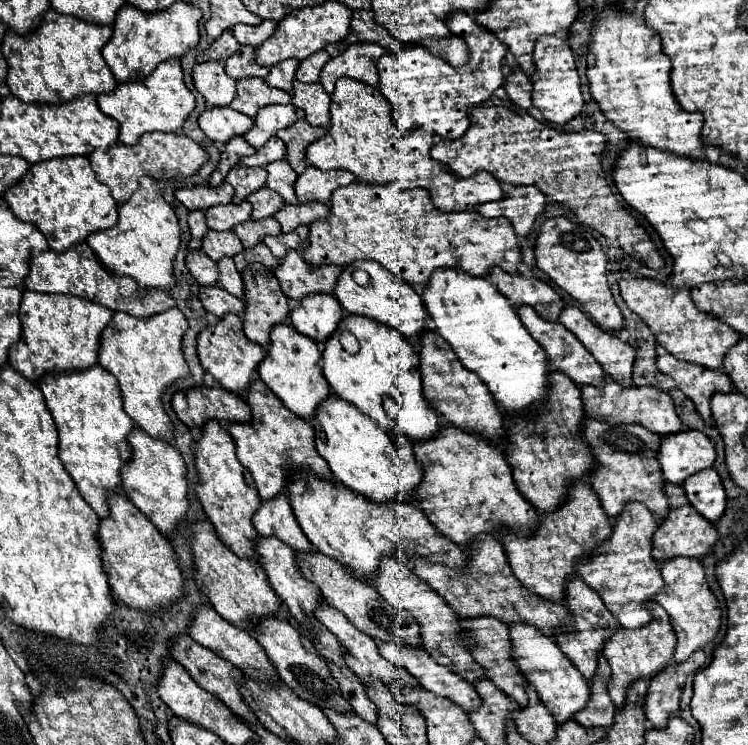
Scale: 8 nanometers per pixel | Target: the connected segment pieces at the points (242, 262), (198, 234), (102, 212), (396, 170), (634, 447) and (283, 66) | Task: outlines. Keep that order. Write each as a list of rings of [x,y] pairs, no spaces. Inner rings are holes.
[[[258,244],[258,246],[254,246],[252,250],[244,250],[242,254],[238,254],[238,258],[234,258],[234,262],[236,262],[236,270],[238,270],[240,274],[246,270],[246,266],[248,266],[250,262],[260,262],[262,266],[266,266],[266,268],[270,268],[270,270],[276,270],[276,268],[280,266],[280,262],[272,256],[270,248],[264,246],[264,244]]]
[[[200,210],[190,212],[188,224],[190,224],[190,234],[192,234],[192,240],[188,242],[188,250],[194,252],[194,250],[200,250],[200,248],[202,248],[202,238],[204,238],[204,234],[208,232],[204,212],[200,212]]]
[[[66,156],[32,164],[26,178],[6,190],[4,200],[14,216],[34,224],[46,236],[54,252],[66,252],[78,240],[82,242],[90,234],[118,224],[118,204],[106,184],[96,180],[86,156]]]
[[[340,78],[332,94],[330,122],[328,134],[306,150],[308,162],[320,170],[348,170],[364,184],[388,184],[398,180],[402,188],[426,188],[434,206],[442,212],[474,210],[484,202],[504,198],[504,192],[492,174],[480,172],[470,178],[462,178],[448,166],[442,166],[442,162],[430,158],[434,134],[422,130],[398,130],[390,114],[390,104],[378,88],[370,88],[364,82],[350,78]]]
[[[598,420],[584,422],[584,438],[594,450],[598,470],[592,474],[590,484],[600,498],[608,518],[618,518],[630,502],[642,502],[654,516],[668,514],[668,498],[664,494],[664,476],[658,462],[660,436],[644,430],[642,426],[616,426]]]
[[[284,60],[276,66],[270,68],[270,74],[266,76],[266,82],[272,86],[272,88],[280,88],[280,90],[286,90],[288,94],[292,94],[292,82],[294,82],[294,74],[298,70],[298,60]]]

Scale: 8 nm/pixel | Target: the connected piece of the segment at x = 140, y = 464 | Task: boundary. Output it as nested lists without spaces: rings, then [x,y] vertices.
[[[134,428],[128,440],[134,452],[132,452],[132,460],[122,468],[122,488],[126,490],[126,496],[130,498],[130,502],[140,512],[144,512],[164,536],[172,538],[176,534],[178,522],[184,520],[184,516],[190,510],[184,458],[168,442],[154,440],[146,436],[140,428]]]

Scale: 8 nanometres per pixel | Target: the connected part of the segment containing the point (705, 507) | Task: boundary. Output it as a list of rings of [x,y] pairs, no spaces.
[[[714,468],[692,474],[690,478],[686,478],[682,488],[686,490],[690,504],[706,520],[716,522],[718,518],[722,518],[722,514],[726,510],[726,492],[724,492],[720,476],[716,474]]]

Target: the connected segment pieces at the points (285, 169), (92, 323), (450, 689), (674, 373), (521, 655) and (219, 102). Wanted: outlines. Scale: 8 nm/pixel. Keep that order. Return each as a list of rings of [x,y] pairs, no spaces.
[[[278,160],[272,162],[270,166],[266,166],[268,170],[268,182],[266,186],[274,192],[278,192],[284,202],[288,204],[298,204],[298,198],[294,194],[294,182],[296,182],[296,172],[288,166],[286,160]]]
[[[24,292],[20,304],[20,322],[22,322],[22,340],[10,348],[10,366],[20,372],[30,382],[40,382],[46,374],[62,374],[62,372],[78,372],[98,364],[98,348],[100,334],[112,320],[112,310],[106,310],[102,304],[86,302],[74,296],[62,294],[40,294],[40,292]]]
[[[396,642],[378,644],[378,648],[380,648],[380,654],[382,654],[386,660],[390,660],[394,666],[408,670],[408,672],[422,684],[424,690],[430,690],[432,694],[438,694],[438,696],[442,696],[442,698],[454,702],[456,706],[460,706],[462,710],[466,710],[466,714],[472,712],[472,710],[478,710],[478,708],[482,706],[482,698],[478,696],[478,692],[474,690],[474,686],[468,684],[468,682],[464,682],[464,680],[462,680],[458,674],[454,674],[452,670],[440,666],[436,660],[432,660],[432,658],[428,656],[426,650],[422,650],[422,648],[418,650],[418,648],[412,648],[412,646],[406,646],[406,644],[396,644]]]
[[[658,346],[656,366],[660,372],[674,378],[676,386],[694,402],[698,414],[706,424],[712,424],[710,398],[716,392],[732,392],[732,382],[724,372],[712,372],[698,364],[690,364],[674,358],[662,346]]]
[[[524,624],[510,626],[510,638],[512,638],[512,648],[514,648],[512,656],[518,660],[520,670],[524,672],[528,682],[536,688],[540,702],[554,716],[558,726],[570,720],[578,710],[582,710],[582,706],[586,706],[590,698],[588,680],[566,658],[566,654],[562,654],[554,638],[548,638],[540,634],[534,626],[524,626]]]
[[[220,62],[196,64],[192,70],[194,86],[204,96],[206,106],[228,106],[236,96],[236,82],[224,72]]]

